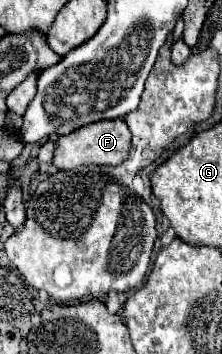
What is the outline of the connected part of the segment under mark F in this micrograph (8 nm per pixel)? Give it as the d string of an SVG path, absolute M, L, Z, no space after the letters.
M123 119L97 121L93 125L85 125L65 137L55 139L53 165L59 171L69 171L69 169L75 169L81 165L91 165L91 163L93 165L119 165L129 155L129 141L131 141L131 133Z

